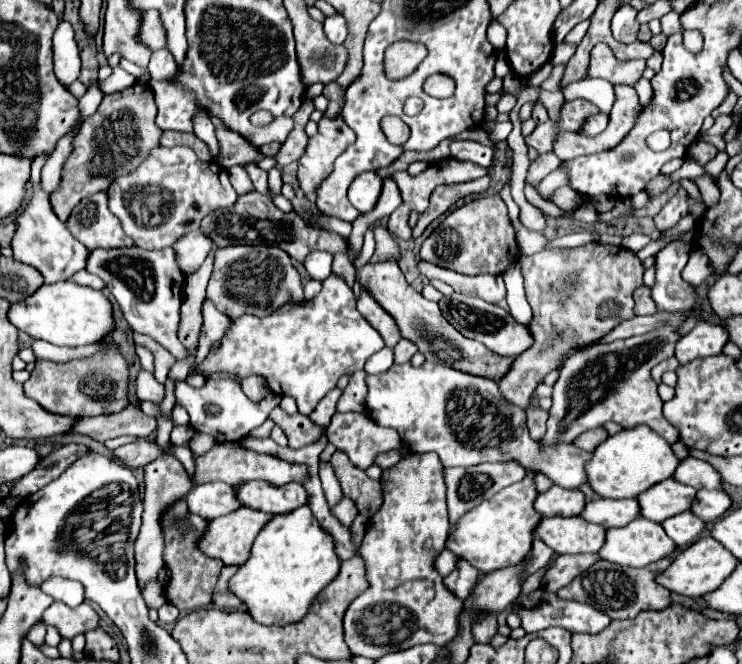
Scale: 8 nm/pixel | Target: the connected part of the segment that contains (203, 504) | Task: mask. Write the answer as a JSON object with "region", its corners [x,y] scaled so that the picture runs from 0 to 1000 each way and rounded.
{"region":[[[299,726],[261,732],[248,753],[253,759],[253,771],[267,774],[275,783],[288,783],[323,762],[315,747],[315,735]]]}

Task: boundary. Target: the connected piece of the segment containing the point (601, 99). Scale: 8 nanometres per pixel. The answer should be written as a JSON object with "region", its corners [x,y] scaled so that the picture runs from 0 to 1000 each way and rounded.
{"region":[[[782,120],[782,123],[771,123],[771,127],[760,130],[760,133],[755,133],[755,139],[760,142],[763,151],[787,148],[787,151],[803,157],[814,169],[822,169],[825,154],[827,154],[825,127],[817,123],[817,120]]]}

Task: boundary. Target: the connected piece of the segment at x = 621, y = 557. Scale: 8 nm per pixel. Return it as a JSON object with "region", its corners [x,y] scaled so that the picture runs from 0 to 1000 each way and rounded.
{"region":[[[860,777],[846,792],[819,795],[817,819],[809,825],[809,840],[838,852],[871,852],[898,840],[911,819],[898,807],[887,786]]]}

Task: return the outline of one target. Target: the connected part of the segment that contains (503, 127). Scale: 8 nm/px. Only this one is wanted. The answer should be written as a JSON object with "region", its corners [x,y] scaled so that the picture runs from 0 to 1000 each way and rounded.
{"region":[[[677,184],[677,187],[666,187],[663,193],[660,193],[660,199],[658,199],[658,208],[671,220],[674,214],[679,214],[682,208],[685,208],[685,202],[687,202],[687,196],[690,196],[690,187],[687,184]]]}

